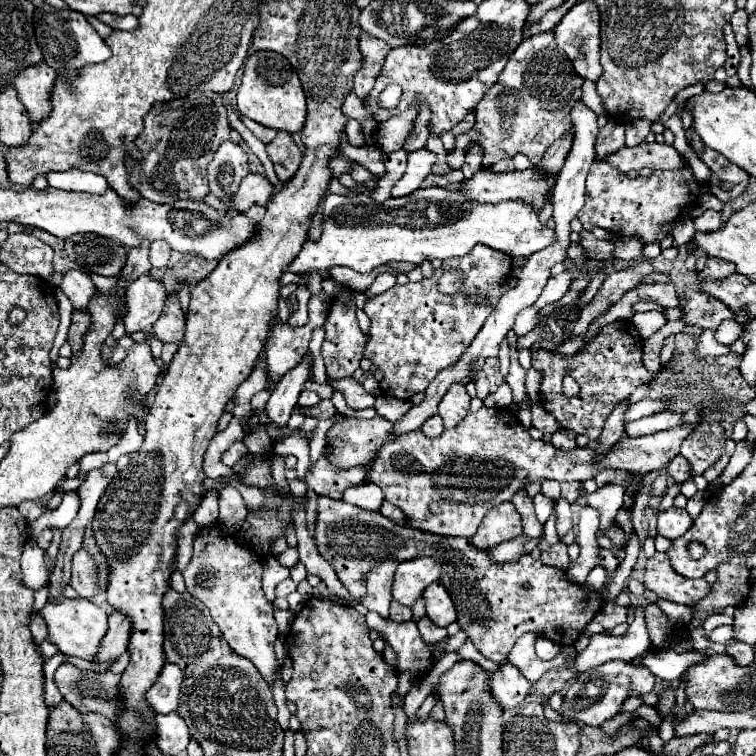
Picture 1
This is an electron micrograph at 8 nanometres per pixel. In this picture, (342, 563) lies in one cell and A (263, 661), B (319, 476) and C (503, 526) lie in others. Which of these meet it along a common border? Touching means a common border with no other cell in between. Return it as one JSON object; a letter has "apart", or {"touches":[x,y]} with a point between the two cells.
{"A":"apart","B":{"touches":[330,498]},"C":{"touches":[475,546]}}

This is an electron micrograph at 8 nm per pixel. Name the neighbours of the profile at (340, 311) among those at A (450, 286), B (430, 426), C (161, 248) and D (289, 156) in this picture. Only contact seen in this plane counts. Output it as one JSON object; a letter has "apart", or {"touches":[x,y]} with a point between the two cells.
{"A":"apart","B":"apart","C":"apart","D":"apart"}

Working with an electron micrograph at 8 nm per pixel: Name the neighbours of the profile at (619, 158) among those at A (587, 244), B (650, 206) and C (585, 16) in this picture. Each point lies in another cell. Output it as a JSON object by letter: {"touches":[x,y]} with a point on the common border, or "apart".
{"A":"apart","B":{"touches":[613,167]},"C":"apart"}

